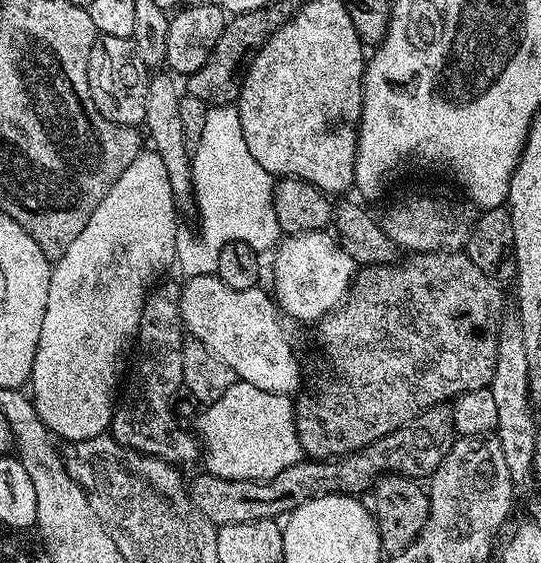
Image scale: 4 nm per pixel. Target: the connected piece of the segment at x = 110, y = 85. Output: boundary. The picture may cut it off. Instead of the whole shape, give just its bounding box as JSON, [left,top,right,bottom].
[88,35,150,125]

